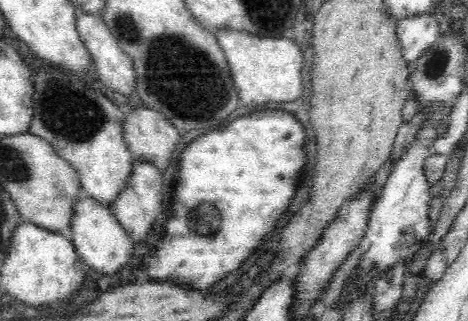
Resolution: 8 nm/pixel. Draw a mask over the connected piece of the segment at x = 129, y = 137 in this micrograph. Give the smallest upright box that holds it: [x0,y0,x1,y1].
[120,106,179,170]

